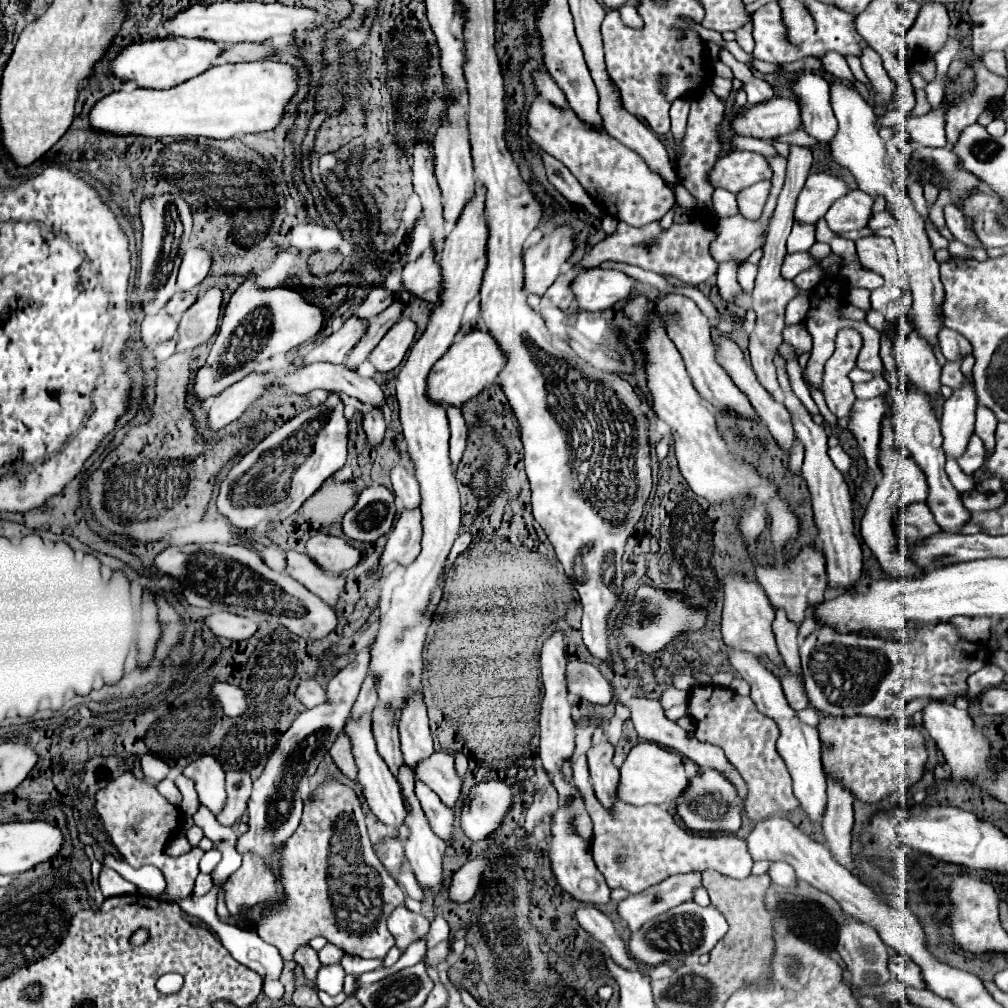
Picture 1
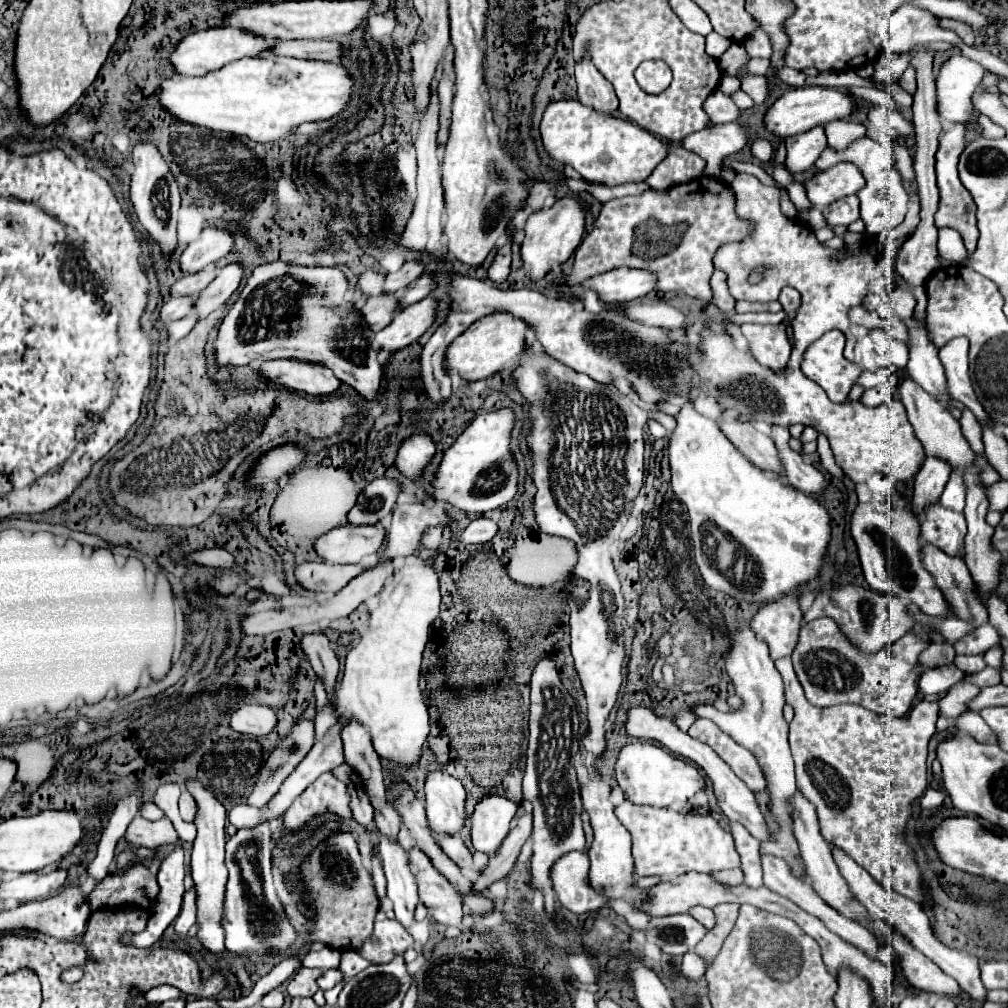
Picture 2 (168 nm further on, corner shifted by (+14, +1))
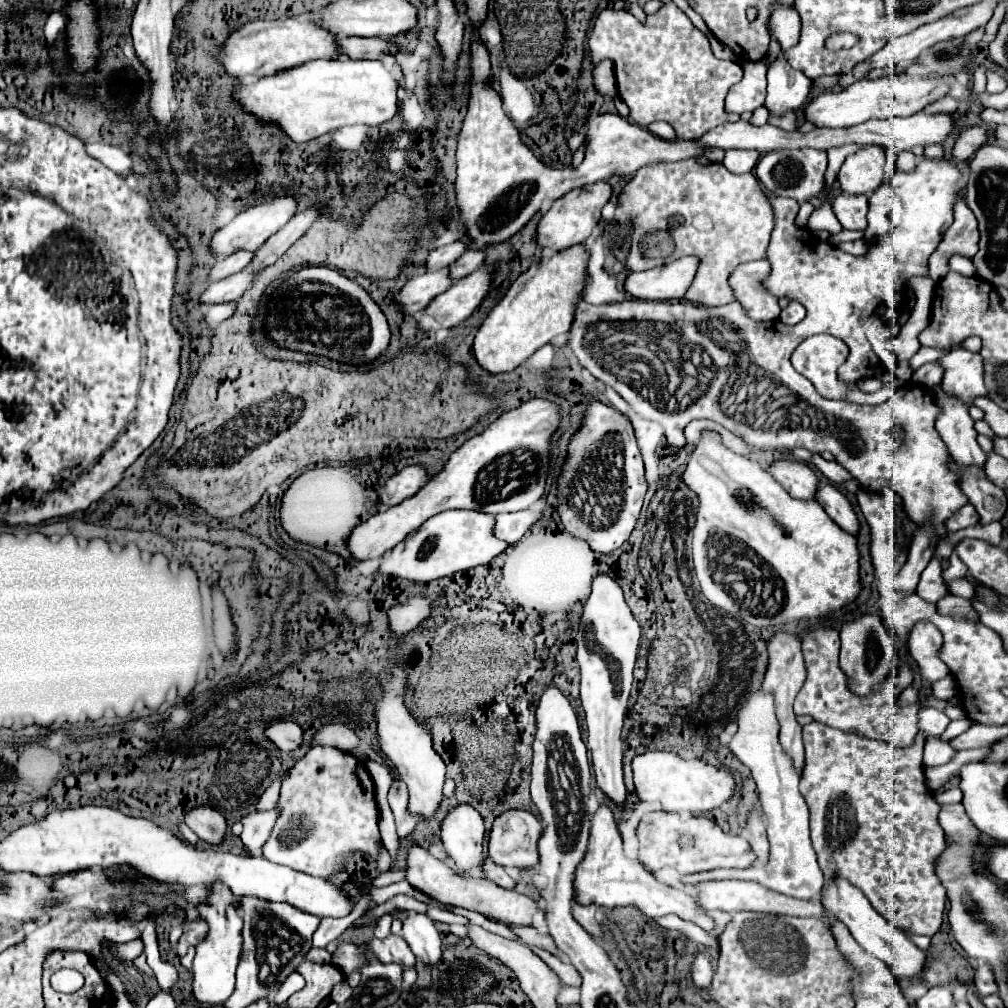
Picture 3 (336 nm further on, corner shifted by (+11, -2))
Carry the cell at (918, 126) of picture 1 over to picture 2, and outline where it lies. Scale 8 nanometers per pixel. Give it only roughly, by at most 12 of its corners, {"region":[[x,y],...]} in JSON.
{"region":[[952,55],[936,77],[938,113],[982,137],[972,93],[982,65]]}

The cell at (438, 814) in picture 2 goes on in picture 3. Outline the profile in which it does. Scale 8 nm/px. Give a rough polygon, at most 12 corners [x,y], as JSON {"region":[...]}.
{"region":[[451,806],[441,842],[461,872],[481,866],[483,818]]}

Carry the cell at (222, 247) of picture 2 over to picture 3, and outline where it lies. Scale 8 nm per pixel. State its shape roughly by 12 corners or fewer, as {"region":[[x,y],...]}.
{"region":[[275,198],[213,232],[211,256],[255,252],[291,220],[297,202]]}

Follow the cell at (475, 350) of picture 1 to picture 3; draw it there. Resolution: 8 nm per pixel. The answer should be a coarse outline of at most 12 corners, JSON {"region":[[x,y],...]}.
{"region":[[585,246],[513,282],[473,340],[489,374],[569,332]]}

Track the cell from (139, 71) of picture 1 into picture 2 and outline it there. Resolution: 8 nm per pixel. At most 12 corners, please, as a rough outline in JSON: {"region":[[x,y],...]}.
{"region":[[242,27],[184,37],[170,63],[178,75],[206,75],[270,49]]}

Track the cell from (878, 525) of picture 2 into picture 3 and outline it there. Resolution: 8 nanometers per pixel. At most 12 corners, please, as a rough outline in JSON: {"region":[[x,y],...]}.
{"region":[[947,594],[935,606],[941,616],[979,622],[971,600]]}

